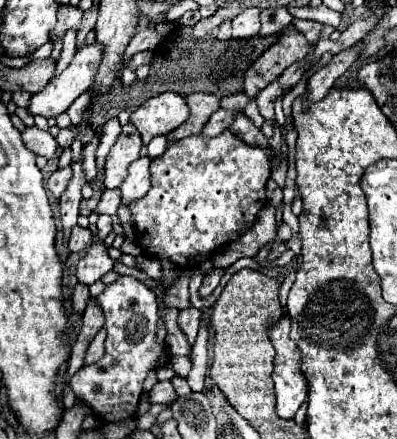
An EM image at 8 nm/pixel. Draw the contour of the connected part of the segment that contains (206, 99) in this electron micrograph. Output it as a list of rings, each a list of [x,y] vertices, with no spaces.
[[[197,92],[197,94],[189,94],[187,96],[187,104],[189,104],[191,116],[187,118],[185,124],[181,124],[177,130],[173,130],[171,134],[167,134],[167,142],[177,142],[177,140],[181,140],[185,136],[199,134],[201,128],[205,126],[205,122],[209,120],[209,116],[215,110],[221,108],[221,96]]]

